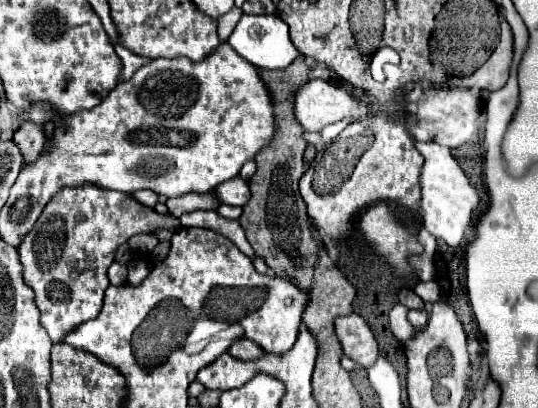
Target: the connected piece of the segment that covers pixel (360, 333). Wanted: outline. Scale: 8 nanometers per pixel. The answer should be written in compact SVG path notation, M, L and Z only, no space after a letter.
M358 314L338 317L335 330L341 344L343 354L350 359L358 359L356 363L362 367L370 367L376 362L379 348L368 323Z

